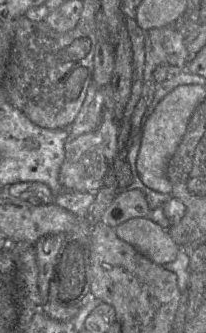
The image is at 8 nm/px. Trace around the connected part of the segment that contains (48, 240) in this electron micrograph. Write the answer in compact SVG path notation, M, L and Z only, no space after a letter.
M66 233L46 235L41 237L35 244L35 254L38 265L38 288L43 299L43 305L47 303L49 282L65 236Z

